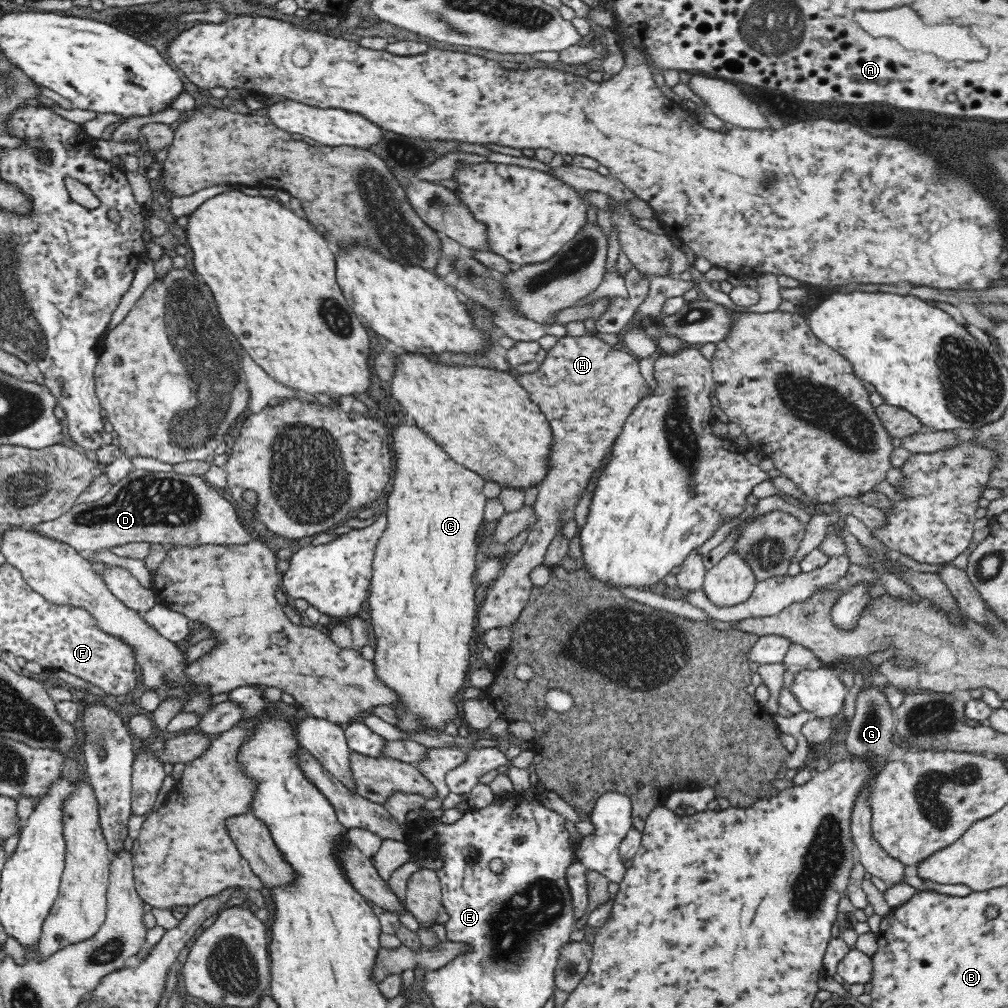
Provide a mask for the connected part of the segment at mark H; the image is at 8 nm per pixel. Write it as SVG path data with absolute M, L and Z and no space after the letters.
M586 334L583 336L568 335L558 339L558 342L548 350L546 358L538 369L530 373L518 373L514 375L514 379L530 393L531 399L546 415L547 422L550 423L551 430L554 432L554 454L550 456L546 480L540 485L538 499L532 506L537 516L536 524L529 530L522 550L505 564L499 577L487 590L488 593L474 628L476 638L483 638L486 631L491 628L514 625L517 618L523 616L534 587L528 574L533 568L544 563L549 544L568 521L574 520L578 503L584 498L586 490L590 488L590 482L597 482L596 476L608 461L609 452L622 433L623 424L629 418L634 406L649 391L634 355L626 353L618 346L608 345L595 335Z

